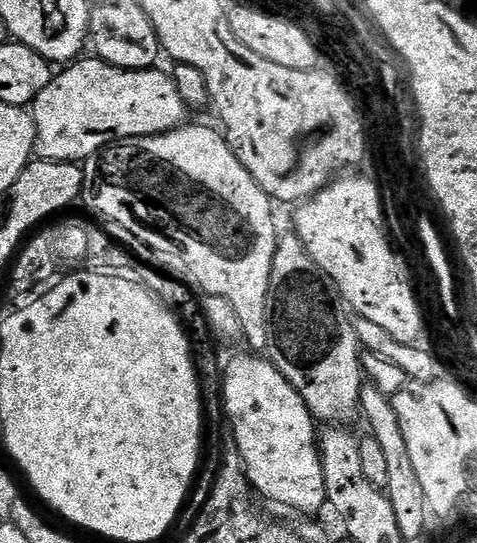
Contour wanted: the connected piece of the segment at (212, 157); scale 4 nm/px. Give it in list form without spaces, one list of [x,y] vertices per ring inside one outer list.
[[[183,123],[177,129],[168,130],[167,133],[140,137],[140,147],[160,155],[162,159],[176,163],[192,177],[204,181],[206,185],[210,185],[212,189],[222,193],[244,215],[252,217],[254,229],[258,231],[258,235],[262,239],[258,241],[256,251],[252,251],[252,255],[246,261],[242,261],[242,263],[218,261],[214,265],[198,265],[188,274],[188,277],[203,294],[206,292],[211,293],[214,297],[223,297],[234,308],[234,313],[238,316],[239,323],[242,324],[242,333],[246,336],[247,343],[254,348],[251,350],[262,351],[266,349],[268,343],[270,324],[266,322],[266,296],[272,275],[272,259],[276,255],[280,236],[280,230],[274,226],[273,207],[275,208],[275,206],[272,204],[270,196],[256,183],[256,179],[252,179],[252,175],[244,167],[244,163],[240,163],[238,156],[231,151],[225,136],[219,130],[217,133],[216,130],[209,129],[206,125],[190,124]]]

